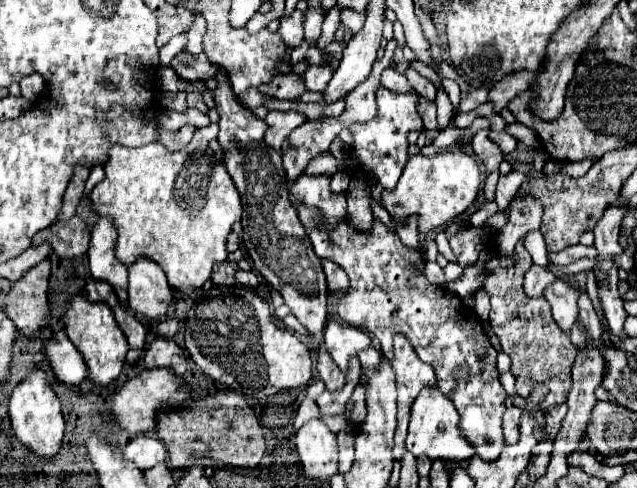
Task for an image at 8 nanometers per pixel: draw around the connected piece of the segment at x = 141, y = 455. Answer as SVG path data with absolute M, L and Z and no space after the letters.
M137 435L127 443L123 449L123 457L129 459L137 469L145 471L157 463L163 463L167 459L165 445L149 435Z

